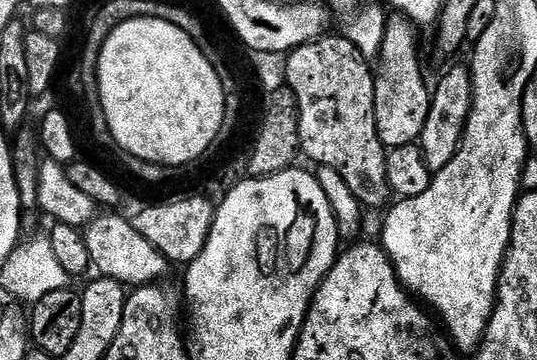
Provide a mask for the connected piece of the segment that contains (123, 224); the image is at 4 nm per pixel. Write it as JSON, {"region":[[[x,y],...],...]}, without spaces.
{"region":[[[113,212],[102,213],[84,227],[83,233],[89,266],[93,270],[97,269],[97,272],[108,272],[107,276],[111,280],[136,288],[156,283],[164,276],[166,258],[151,243],[143,240],[143,236],[139,236],[128,217],[116,218]]]}

